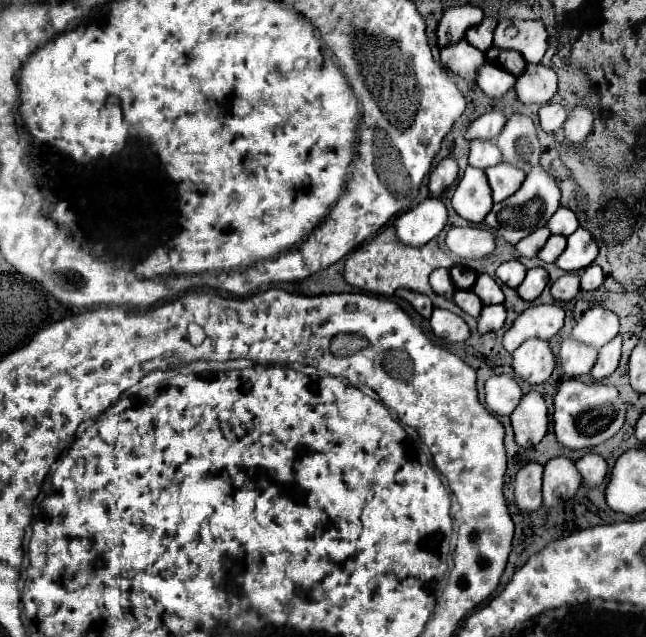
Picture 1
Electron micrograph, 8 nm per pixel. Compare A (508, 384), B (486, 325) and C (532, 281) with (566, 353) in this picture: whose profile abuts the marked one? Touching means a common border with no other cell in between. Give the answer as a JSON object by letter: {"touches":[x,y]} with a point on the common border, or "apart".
{"A":"apart","B":"apart","C":"apart"}

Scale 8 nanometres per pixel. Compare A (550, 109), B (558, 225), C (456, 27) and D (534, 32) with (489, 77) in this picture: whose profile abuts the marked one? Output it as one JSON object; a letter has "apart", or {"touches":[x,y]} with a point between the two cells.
{"A":"apart","B":"apart","C":"apart","D":"apart"}

